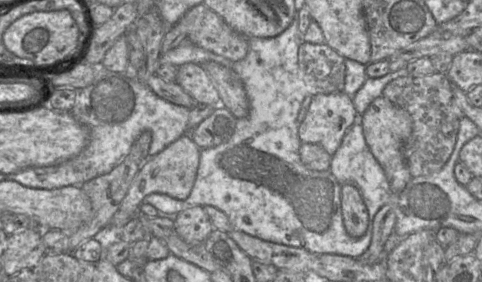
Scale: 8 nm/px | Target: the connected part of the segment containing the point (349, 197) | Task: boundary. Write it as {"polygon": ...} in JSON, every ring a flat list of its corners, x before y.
{"polygon":[[353,184,342,185,341,212,348,235,362,237,368,227,368,211,359,189]]}

